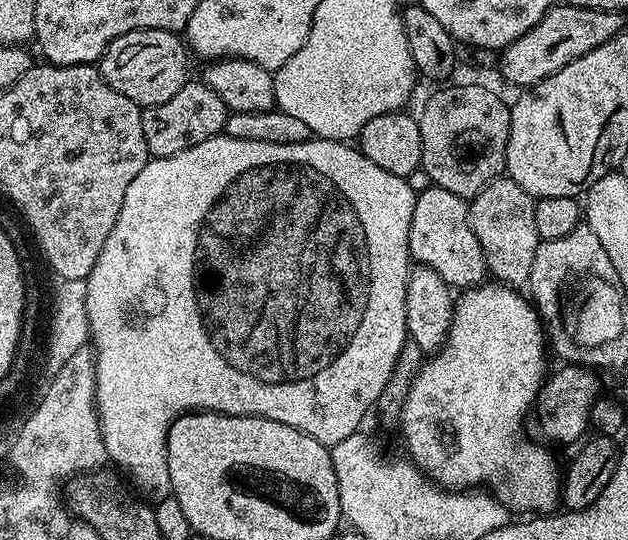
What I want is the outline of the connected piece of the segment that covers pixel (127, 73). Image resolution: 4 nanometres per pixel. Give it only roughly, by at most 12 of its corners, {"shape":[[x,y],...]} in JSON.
{"shape":[[171,30],[118,36],[98,69],[143,108],[166,104],[190,78]]}

